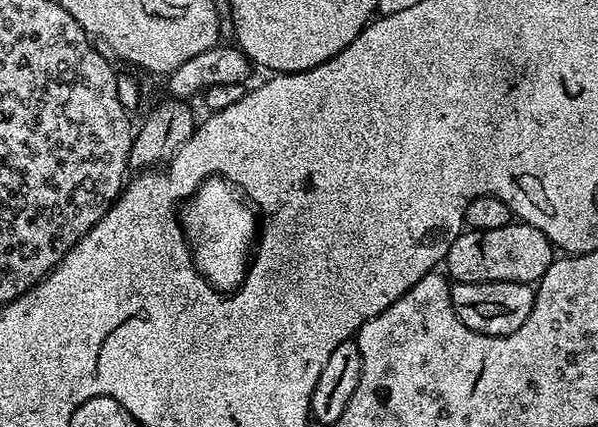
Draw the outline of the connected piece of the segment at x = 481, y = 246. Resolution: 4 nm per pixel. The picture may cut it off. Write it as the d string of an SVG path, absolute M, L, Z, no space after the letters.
M512 222L508 226L500 226L500 230L463 230L456 242L452 242L444 261L444 268L449 279L459 284L503 280L533 285L541 281L542 275L555 258L554 245L543 232L536 230L536 226Z

